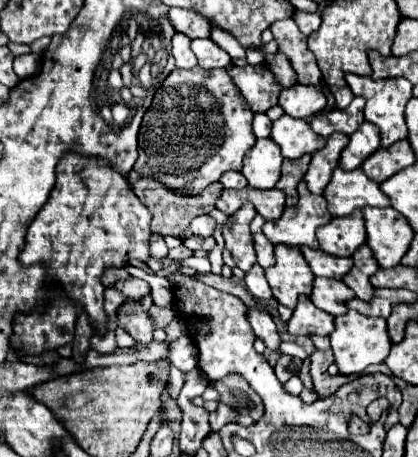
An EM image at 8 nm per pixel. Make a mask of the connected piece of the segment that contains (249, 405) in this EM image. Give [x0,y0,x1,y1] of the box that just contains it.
[210,375,264,421]

